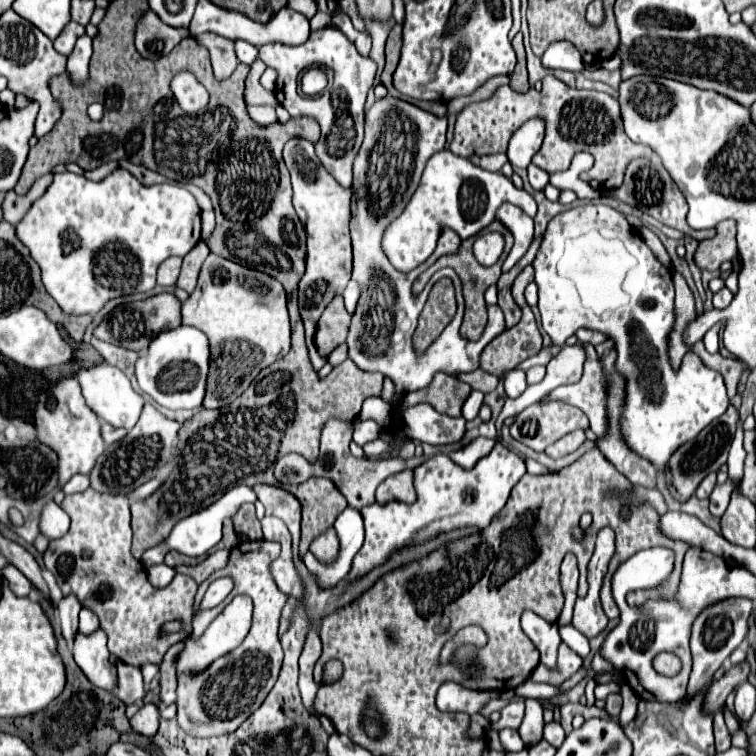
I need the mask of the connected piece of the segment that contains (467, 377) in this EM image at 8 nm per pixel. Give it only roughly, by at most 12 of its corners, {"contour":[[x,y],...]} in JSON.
{"contour":[[476,369],[458,373],[460,381],[482,393],[494,391],[498,377]]}

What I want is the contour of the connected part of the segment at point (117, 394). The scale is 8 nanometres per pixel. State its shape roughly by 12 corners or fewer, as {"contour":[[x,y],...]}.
{"contour":[[112,365],[78,371],[88,407],[132,429],[144,399]]}

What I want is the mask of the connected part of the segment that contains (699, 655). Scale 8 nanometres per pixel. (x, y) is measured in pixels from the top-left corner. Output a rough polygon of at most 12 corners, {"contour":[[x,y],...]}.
{"contour":[[726,599],[692,625],[686,699],[698,697],[748,633],[752,601]]}

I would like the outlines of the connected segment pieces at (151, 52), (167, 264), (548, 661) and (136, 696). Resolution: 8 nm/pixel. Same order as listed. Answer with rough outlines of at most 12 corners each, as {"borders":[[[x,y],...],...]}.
{"borders":[[[146,11],[136,29],[136,49],[146,59],[170,53],[188,29],[164,25]],[[178,259],[164,261],[158,269],[158,283],[176,283]],[[532,611],[522,629],[538,647],[540,663],[556,669],[562,643],[558,625]],[[116,663],[116,697],[142,703],[144,685],[138,667]]]}

